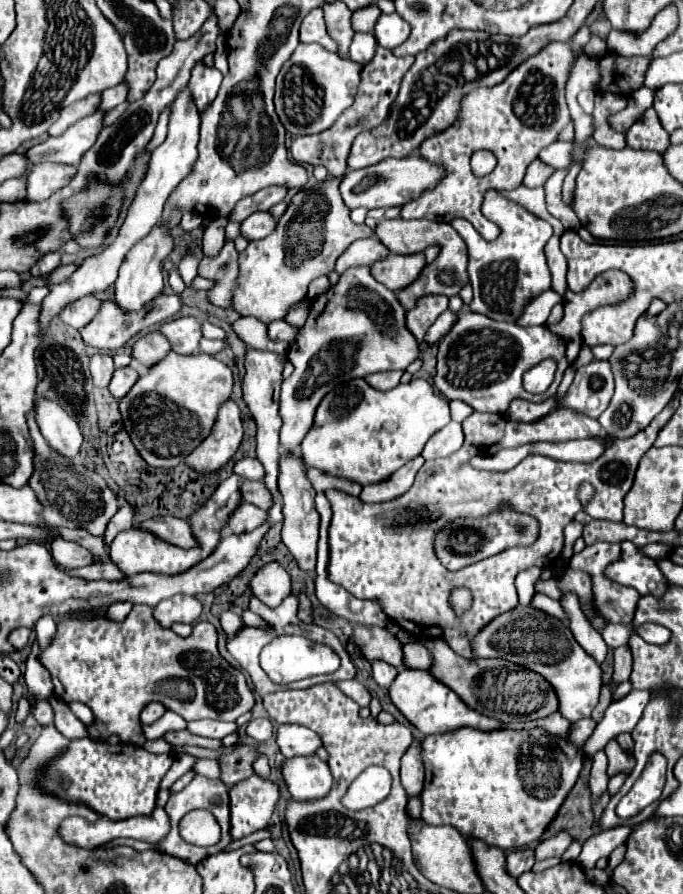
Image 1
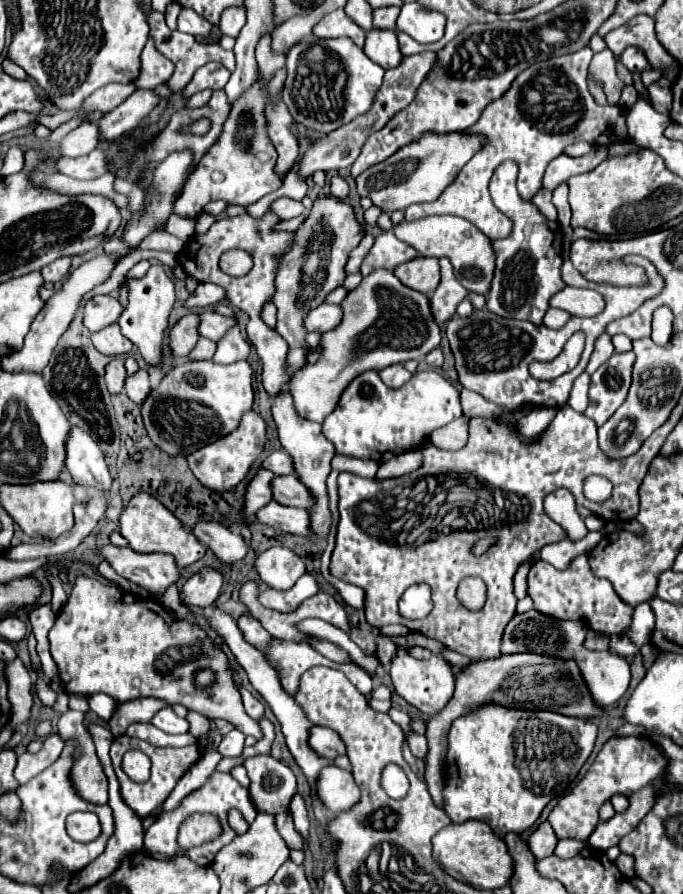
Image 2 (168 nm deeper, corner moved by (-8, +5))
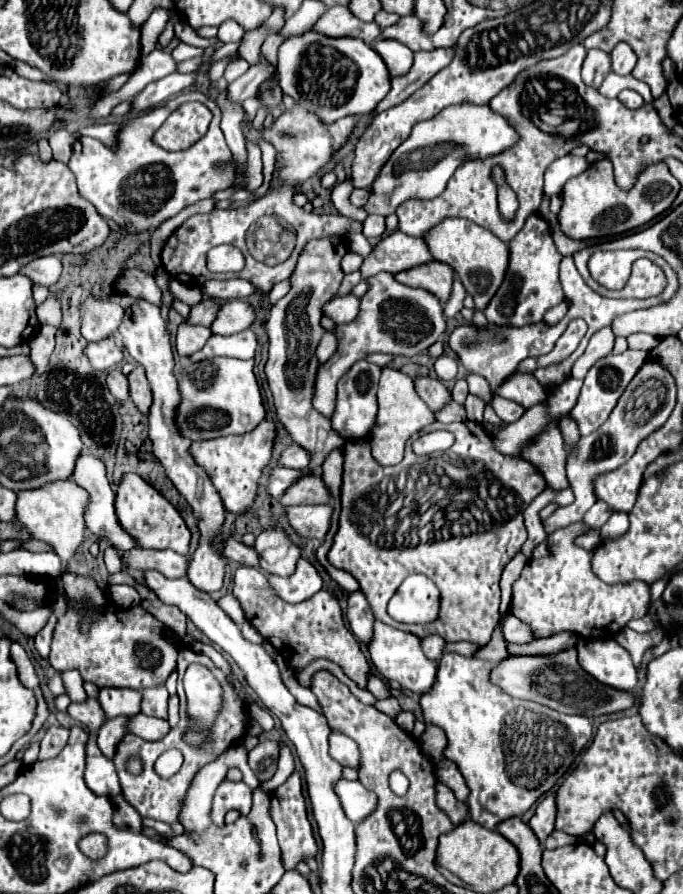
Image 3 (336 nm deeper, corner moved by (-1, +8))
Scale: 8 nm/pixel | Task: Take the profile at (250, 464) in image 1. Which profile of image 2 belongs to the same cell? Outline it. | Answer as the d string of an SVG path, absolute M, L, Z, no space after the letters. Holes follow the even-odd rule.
M283 450L269 454L269 456L263 460L261 468L269 470L269 472L273 472L273 474L277 474L277 476L281 476L281 474L293 474L291 456L289 456L287 452L283 452Z

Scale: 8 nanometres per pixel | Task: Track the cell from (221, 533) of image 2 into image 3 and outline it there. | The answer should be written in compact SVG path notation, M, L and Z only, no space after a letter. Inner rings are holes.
M230 537L224 543L224 557L232 559L232 561L238 561L240 565L248 565L248 567L258 567L258 563L260 563L260 557L258 557L256 549L244 545L242 541L236 541L234 537Z

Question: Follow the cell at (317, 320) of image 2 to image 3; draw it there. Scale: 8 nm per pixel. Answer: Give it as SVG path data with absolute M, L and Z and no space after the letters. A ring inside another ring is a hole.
M344 295L344 297L338 297L338 299L332 299L328 301L322 311L334 319L336 325L342 325L342 323L350 323L356 319L356 315L360 313L360 297L356 295Z

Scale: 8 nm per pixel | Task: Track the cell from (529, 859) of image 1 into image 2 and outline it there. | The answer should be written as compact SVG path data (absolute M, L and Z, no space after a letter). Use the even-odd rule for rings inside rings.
M543 822L527 840L531 854L535 856L535 860L545 858L549 854L553 854L555 844L557 844L557 836L553 832L553 828L549 826L549 822Z

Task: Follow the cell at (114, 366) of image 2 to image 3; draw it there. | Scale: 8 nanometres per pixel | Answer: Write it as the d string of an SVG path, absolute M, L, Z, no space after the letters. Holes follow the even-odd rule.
M112 369L112 371L108 373L106 385L108 385L110 393L112 393L118 401L126 401L126 399L130 397L130 391L128 391L128 379L126 379L126 375L124 375L120 369Z

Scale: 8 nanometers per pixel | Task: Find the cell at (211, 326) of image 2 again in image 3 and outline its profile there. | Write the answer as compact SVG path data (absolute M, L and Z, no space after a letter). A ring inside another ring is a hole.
M234 299L234 301L226 301L222 305L218 319L212 323L210 329L212 329L212 333L232 335L232 333L250 329L254 319L256 319L256 309L242 299Z

